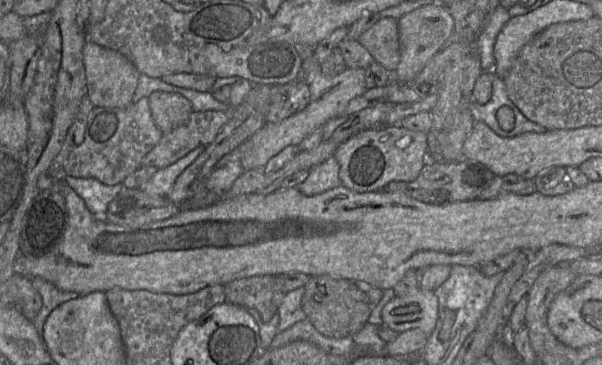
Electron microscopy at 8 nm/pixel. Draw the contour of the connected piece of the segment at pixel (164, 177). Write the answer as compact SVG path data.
M198 146L175 163L159 168L156 173L138 189L152 196L167 196L179 175L194 162L206 146Z

